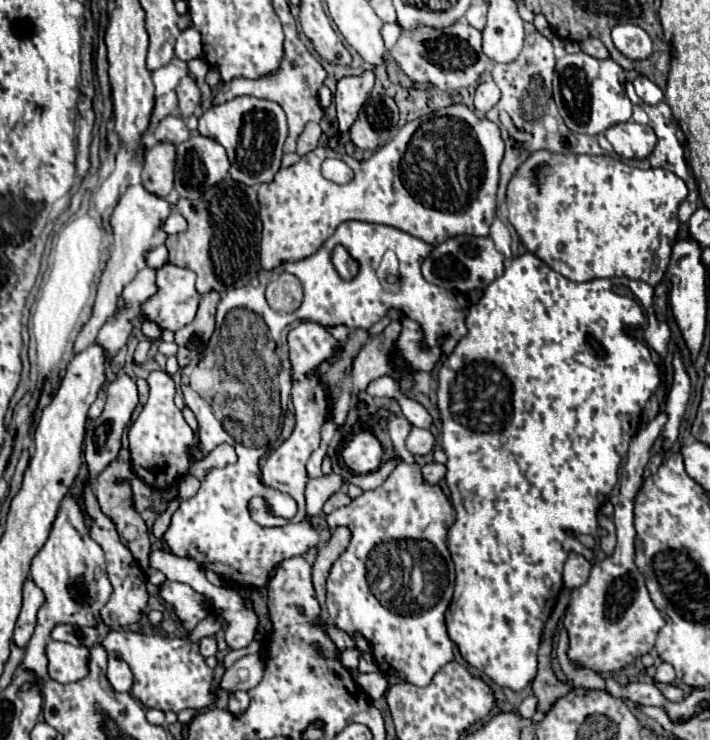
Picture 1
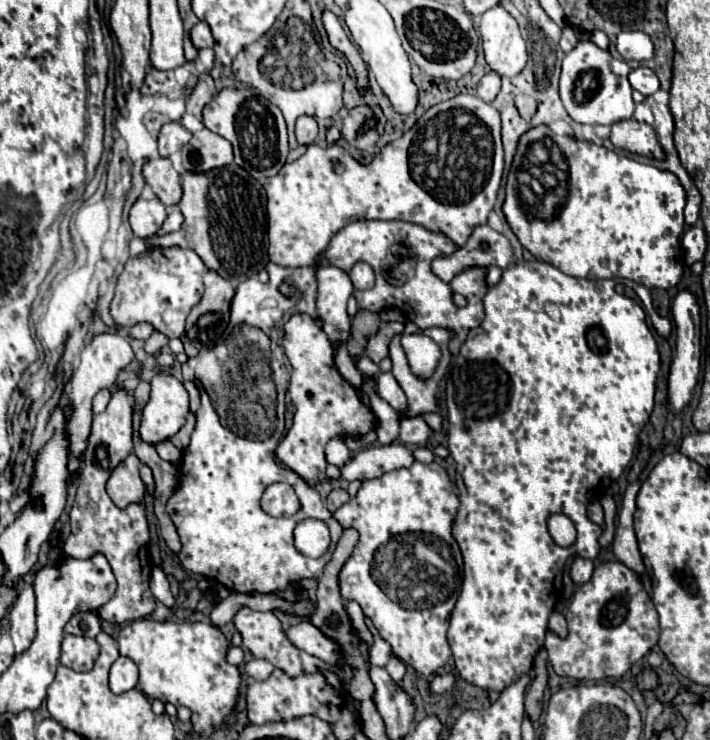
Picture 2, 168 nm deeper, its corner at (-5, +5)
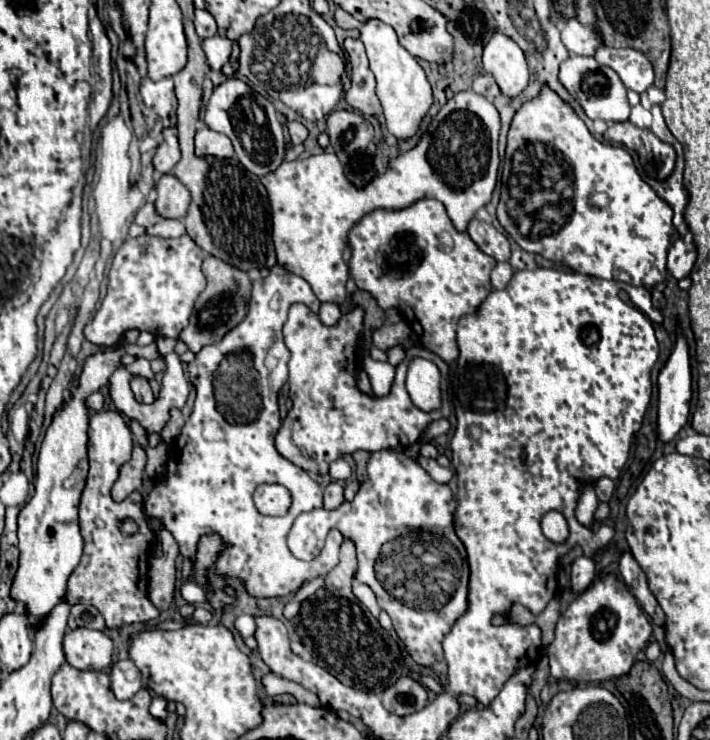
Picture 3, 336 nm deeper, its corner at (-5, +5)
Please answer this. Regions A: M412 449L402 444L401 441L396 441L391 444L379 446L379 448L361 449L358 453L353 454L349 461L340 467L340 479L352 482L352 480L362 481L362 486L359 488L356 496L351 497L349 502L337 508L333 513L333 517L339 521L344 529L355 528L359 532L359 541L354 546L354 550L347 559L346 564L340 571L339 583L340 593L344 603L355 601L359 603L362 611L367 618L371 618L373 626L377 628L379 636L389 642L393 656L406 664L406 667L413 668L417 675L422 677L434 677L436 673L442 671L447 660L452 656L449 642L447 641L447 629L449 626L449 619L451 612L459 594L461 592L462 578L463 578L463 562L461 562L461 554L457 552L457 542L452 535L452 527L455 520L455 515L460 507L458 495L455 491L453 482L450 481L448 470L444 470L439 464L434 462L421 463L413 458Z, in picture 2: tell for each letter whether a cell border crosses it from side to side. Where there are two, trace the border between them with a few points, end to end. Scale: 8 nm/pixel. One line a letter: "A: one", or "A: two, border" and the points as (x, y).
A: two, border (415, 462), (408, 466), (387, 471), (379, 477), (362, 481)

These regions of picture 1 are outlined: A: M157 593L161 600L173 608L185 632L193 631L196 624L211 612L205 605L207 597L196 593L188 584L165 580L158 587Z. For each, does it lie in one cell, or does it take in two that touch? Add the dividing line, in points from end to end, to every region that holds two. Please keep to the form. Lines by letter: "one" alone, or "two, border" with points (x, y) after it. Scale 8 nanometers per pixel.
A: one

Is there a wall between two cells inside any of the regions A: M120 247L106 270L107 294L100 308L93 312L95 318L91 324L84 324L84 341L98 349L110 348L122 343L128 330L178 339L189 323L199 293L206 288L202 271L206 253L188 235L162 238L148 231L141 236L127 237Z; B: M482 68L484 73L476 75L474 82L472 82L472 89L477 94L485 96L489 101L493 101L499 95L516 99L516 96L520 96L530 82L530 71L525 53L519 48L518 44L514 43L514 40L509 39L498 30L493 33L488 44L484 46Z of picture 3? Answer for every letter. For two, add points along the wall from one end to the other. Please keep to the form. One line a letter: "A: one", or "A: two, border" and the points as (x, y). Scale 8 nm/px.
A: one
B: two, border (484, 73), (487, 72), (494, 79), (501, 94)

